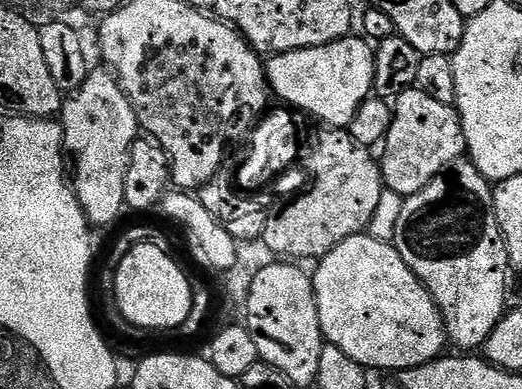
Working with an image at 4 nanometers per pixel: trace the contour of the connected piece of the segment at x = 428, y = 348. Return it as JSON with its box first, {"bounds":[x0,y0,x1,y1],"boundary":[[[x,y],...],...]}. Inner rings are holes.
{"bounds":[313,233,447,373],"boundary":[[[370,233],[350,235],[348,239],[341,241],[341,245],[337,245],[329,254],[324,255],[322,259],[318,260],[316,267],[319,268],[313,271],[313,282],[315,285],[317,313],[321,321],[323,337],[326,342],[332,343],[337,349],[341,349],[341,353],[349,353],[349,357],[353,357],[353,361],[357,361],[362,367],[368,369],[376,367],[379,371],[392,371],[392,373],[420,367],[429,361],[440,358],[444,354],[447,342],[446,335],[442,331],[442,319],[437,305],[433,301],[431,294],[425,289],[423,282],[411,272],[409,265],[405,265],[405,261],[397,253],[395,246],[377,241]]]}

